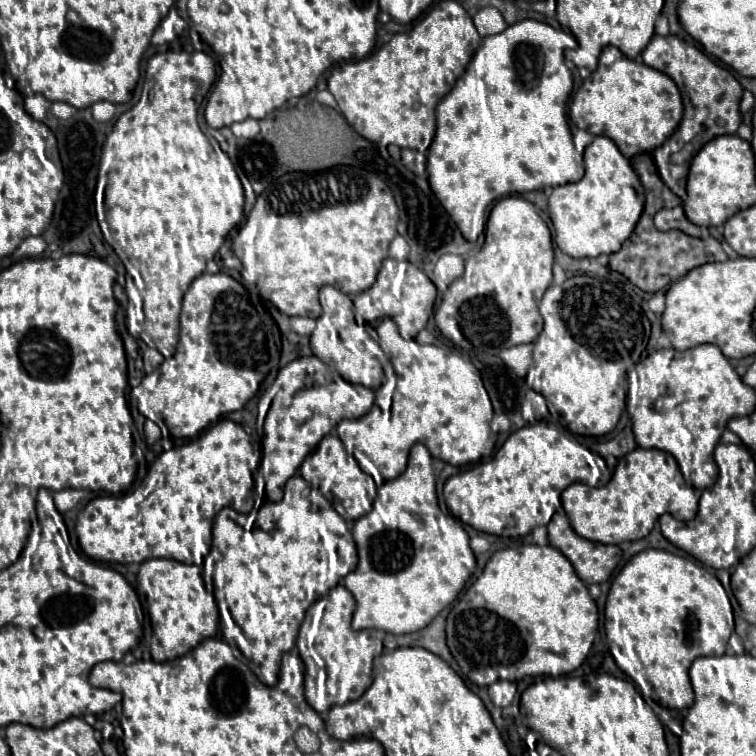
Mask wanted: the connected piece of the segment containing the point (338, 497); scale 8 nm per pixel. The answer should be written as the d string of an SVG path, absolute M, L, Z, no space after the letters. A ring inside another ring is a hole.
M327 434L315 452L311 452L305 462L301 464L301 476L313 486L313 480L317 480L319 492L333 504L333 508L339 512L345 520L357 520L363 514L371 510L373 498L377 494L377 486L371 476L366 474L353 456L347 456L341 440L335 434Z

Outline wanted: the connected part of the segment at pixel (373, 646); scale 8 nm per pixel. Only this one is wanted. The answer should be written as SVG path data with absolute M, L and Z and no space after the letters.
M339 584L329 592L327 598L323 596L311 604L298 632L296 647L305 668L304 695L308 704L321 714L333 704L357 700L367 690L367 686L371 686L371 666L375 657L383 652L383 642L372 638L371 630L351 630L353 608L353 594L343 584Z

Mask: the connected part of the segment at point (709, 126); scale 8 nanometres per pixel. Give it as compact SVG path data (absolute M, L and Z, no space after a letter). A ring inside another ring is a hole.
M653 36L647 48L643 50L643 62L669 78L677 84L681 96L683 97L683 118L675 134L653 152L655 166L659 170L659 176L663 182L681 198L685 200L685 186L687 186L687 174L689 174L689 164L693 156L713 138L723 136L723 134L735 134L739 124L741 124L741 114L739 114L739 102L743 88L735 80L735 76L715 64L707 54L703 54L699 48L679 40L677 36Z

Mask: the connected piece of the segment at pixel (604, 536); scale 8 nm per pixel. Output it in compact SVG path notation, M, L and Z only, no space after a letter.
M635 448L623 456L607 486L591 488L575 482L563 490L561 502L573 530L583 538L601 544L621 544L645 538L653 530L657 518L665 512L673 514L677 520L691 520L697 514L695 490L683 480L677 460L663 450L645 448Z

